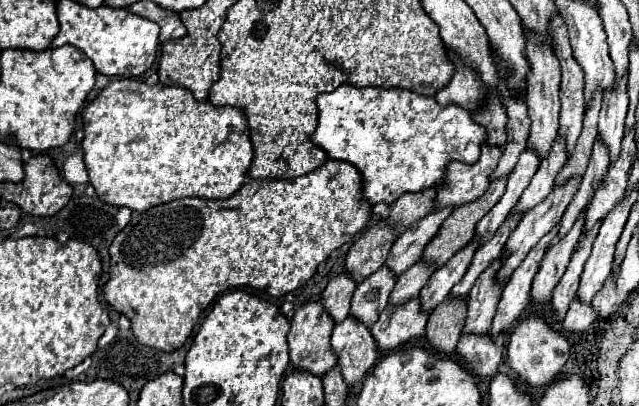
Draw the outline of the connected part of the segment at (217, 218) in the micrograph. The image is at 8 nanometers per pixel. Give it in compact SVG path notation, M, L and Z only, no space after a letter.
M326 160L320 168L308 172L304 176L292 178L292 180L246 180L240 186L240 190L226 200L182 198L182 200L172 200L168 204L154 206L148 212L134 212L128 226L124 230L120 230L118 236L110 244L110 280L104 284L104 300L108 306L112 306L116 312L124 314L130 320L132 332L140 344L158 348L162 352L172 352L172 350L178 350L186 342L186 338L192 334L192 328L198 322L198 318L208 310L208 306L220 294L234 290L234 288L250 286L254 290L262 290L262 292L268 292L270 296L278 298L278 296L284 296L284 294L296 290L298 286L306 284L312 278L312 274L316 272L316 266L320 262L324 262L336 248L350 242L360 230L366 228L366 224L370 220L370 212L372 212L372 206L362 198L360 172L354 166L350 166L348 162L340 162L340 160Z

